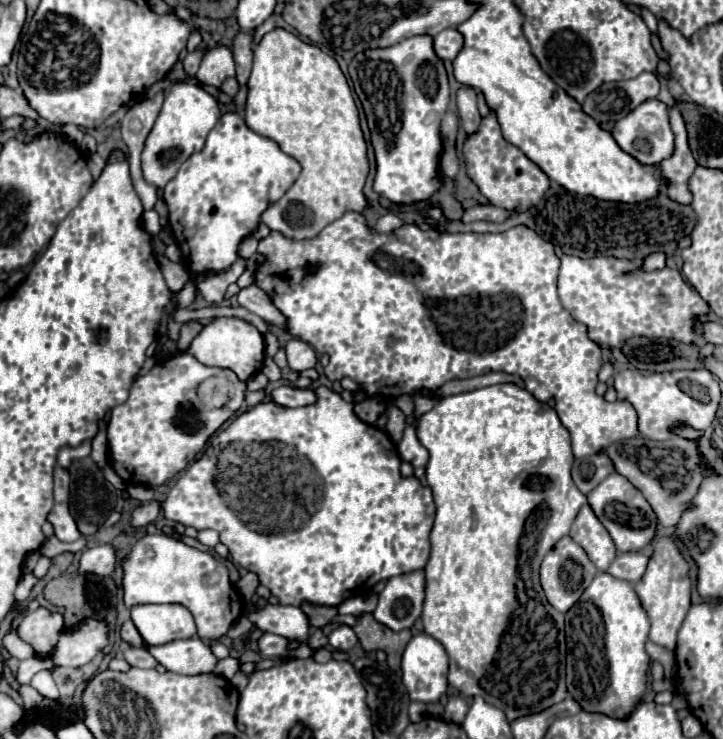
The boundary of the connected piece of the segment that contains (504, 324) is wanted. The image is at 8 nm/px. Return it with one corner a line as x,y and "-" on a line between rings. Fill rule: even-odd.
352,211
346,213
344,217
340,217
338,221
330,223
328,227
322,229
322,233
316,239
302,239
302,241
290,241
284,239
280,233
272,231
270,237
262,239
258,245
258,251
262,255
266,255
266,263
262,263
256,271
256,285
262,287
268,297
274,301
274,305
286,315
288,319
288,329
292,337
300,337
302,341
306,341
308,345
312,345
318,353
328,353
332,359
332,367
326,367
324,373
330,381
340,381
342,377
350,377
356,381
358,391
352,393
354,401
364,401
370,397
382,397
382,399
396,399
400,395
410,395
414,401
414,423
418,421
418,417
426,411
430,411
438,399
436,397
428,397
422,395
420,391
438,391
446,381
450,379
468,379
468,377
476,377
476,375
484,375
490,371
504,371
510,375
518,375
524,379
526,389
542,403
546,401
554,401
554,409
560,417
560,421
566,425
566,429
570,431
572,437
572,451
574,457
586,457
586,455
594,455
604,451
608,445
622,441
622,439
630,439
630,437
638,437
638,415
636,409
628,403
628,401
612,401
608,403
604,397
596,395
596,385
598,385
598,371
602,367
602,351
596,343
592,343
588,339
586,327
582,323
576,323
568,311
560,305
558,293
556,293
556,277
558,277
558,267
560,267
560,259
554,253
554,245
540,239
540,235
536,235
532,229
518,225
512,227
504,233
444,233
444,231
436,231
436,229
428,229
422,231
416,225
408,225
404,223
402,227
398,227
394,233
390,235
380,235
376,231
372,231
364,219
356,217
352,219
-
310,261
316,261
320,265
318,271
312,271
308,267

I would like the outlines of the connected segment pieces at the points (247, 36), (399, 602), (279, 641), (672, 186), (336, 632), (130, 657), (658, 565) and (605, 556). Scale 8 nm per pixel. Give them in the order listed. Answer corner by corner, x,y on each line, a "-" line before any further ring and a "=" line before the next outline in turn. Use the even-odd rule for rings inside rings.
240,31
234,35
232,39
232,53
234,53
234,61
236,61
236,79
240,85
244,85
250,77
250,69
252,69
252,31
=
424,569
390,577
378,595
378,605
374,609
376,621
390,627
392,631
410,629
422,615
424,589
=
264,633
258,641
258,647
260,647
260,653
264,657
280,657
284,655
288,649
290,641
286,637
280,637
280,635
274,635
274,633
=
676,107
670,109
670,125
676,137
674,153
672,157
660,163
660,169
662,169
662,177
668,179
668,187
666,187
668,197
680,205
688,205
692,201
692,195
688,195
688,175
692,175
692,171
696,169
696,161
688,147
686,123
=
340,625
340,627
332,629
332,633
330,633
328,639
330,639
330,645
334,649
340,649
340,651
350,651
354,647
354,643
358,641
356,633
348,625
=
130,647
128,651
124,651
124,659
126,659
132,667
142,667
142,669
158,667
156,659
152,659
152,655
150,655
146,649
134,649
134,647
=
658,537
654,541
654,555
650,557
648,571
644,573
640,583
636,583
636,587
634,587
642,601
642,607
646,609
646,613
650,617
650,623
652,623
650,641
654,641
656,645
674,651
678,629
690,607
690,587
692,587
692,583
688,577
688,565
682,559
682,555
678,553
672,537
=
586,503
572,525
570,537
586,551
590,561
600,569
606,571
616,557
616,547
606,531
606,527
598,521
592,507

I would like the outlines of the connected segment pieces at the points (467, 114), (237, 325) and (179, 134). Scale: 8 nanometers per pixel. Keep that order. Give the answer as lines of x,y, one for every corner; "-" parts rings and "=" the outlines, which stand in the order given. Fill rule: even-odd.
460,87
456,93
456,105
458,105
462,127
470,135
472,131
476,131
480,123
480,113
476,107
476,91
472,87
=
218,317
212,323
208,323
202,333
192,341
190,355
194,355
200,363
210,365
210,367
226,367
232,369
240,379
252,377
256,371
260,371
262,361
264,361
264,339
258,333
256,327
242,319
234,317
=
186,81
174,83
164,99
162,111
142,151
142,171
146,181
162,189
164,183
168,183
172,175
176,175
176,171
180,169
180,163
184,163
188,155
204,147
204,139
218,119
220,119
220,107
210,93
206,93
200,85
194,85
194,83
186,83

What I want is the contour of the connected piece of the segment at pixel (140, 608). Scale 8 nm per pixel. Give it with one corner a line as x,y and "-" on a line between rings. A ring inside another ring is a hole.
178,603
136,605
132,607
132,621
148,645
164,645
196,635
192,613

